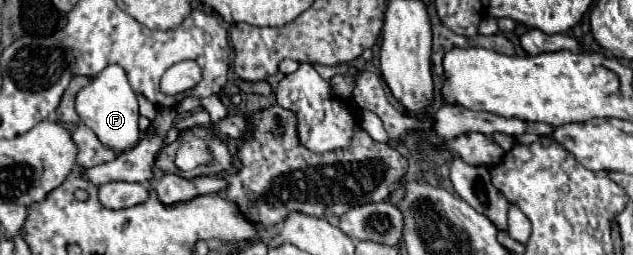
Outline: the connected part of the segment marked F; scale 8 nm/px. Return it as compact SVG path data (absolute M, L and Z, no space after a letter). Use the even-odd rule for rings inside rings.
M116 64L106 66L96 78L90 80L90 84L86 88L82 88L82 92L78 92L76 112L80 114L82 122L94 130L98 140L114 152L130 150L140 140L140 128L138 128L140 114L138 114L136 92L132 90L132 86L128 82L126 72Z

